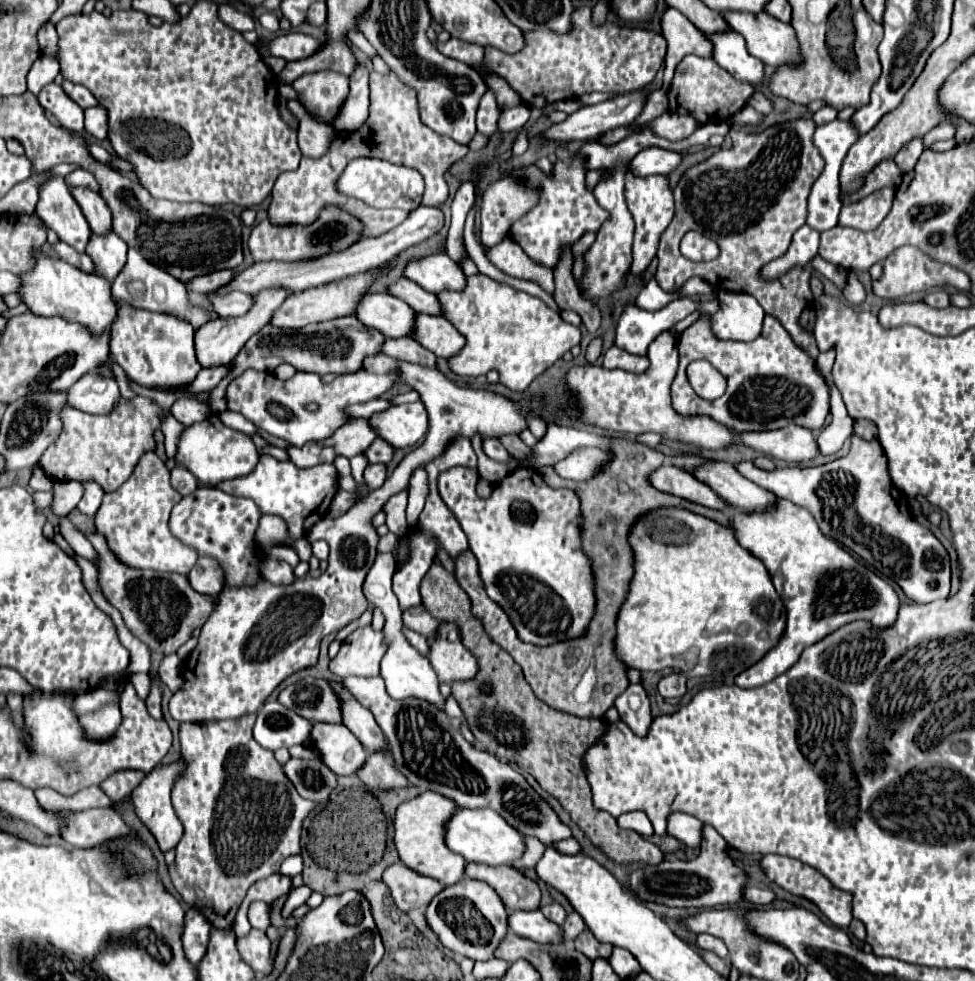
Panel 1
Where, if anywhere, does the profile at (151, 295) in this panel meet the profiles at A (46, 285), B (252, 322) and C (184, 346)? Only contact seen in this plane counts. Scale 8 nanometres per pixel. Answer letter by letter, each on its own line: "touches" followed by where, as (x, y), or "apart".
A: touches (110, 291)
B: touches (203, 325)
C: touches (157, 312)

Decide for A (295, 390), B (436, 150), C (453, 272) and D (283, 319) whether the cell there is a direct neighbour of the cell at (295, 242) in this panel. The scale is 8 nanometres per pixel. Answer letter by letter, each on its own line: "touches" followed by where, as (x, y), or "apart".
A: apart
B: touches (318, 218)
C: apart
D: apart

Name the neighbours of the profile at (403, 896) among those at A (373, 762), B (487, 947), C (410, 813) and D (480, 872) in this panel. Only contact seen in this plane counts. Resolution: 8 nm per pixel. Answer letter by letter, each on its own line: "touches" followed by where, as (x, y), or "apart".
A: apart
B: touches (433, 897)
C: touches (422, 874)
D: apart

